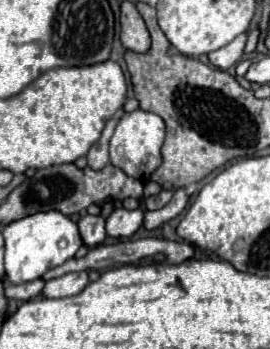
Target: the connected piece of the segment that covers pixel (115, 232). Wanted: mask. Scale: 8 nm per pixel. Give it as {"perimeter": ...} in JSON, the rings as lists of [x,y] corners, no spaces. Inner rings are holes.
{"perimeter":[[[115,208],[111,216],[107,218],[107,234],[111,238],[129,238],[131,234],[137,232],[137,228],[143,222],[143,210],[125,210],[125,208]]]}

